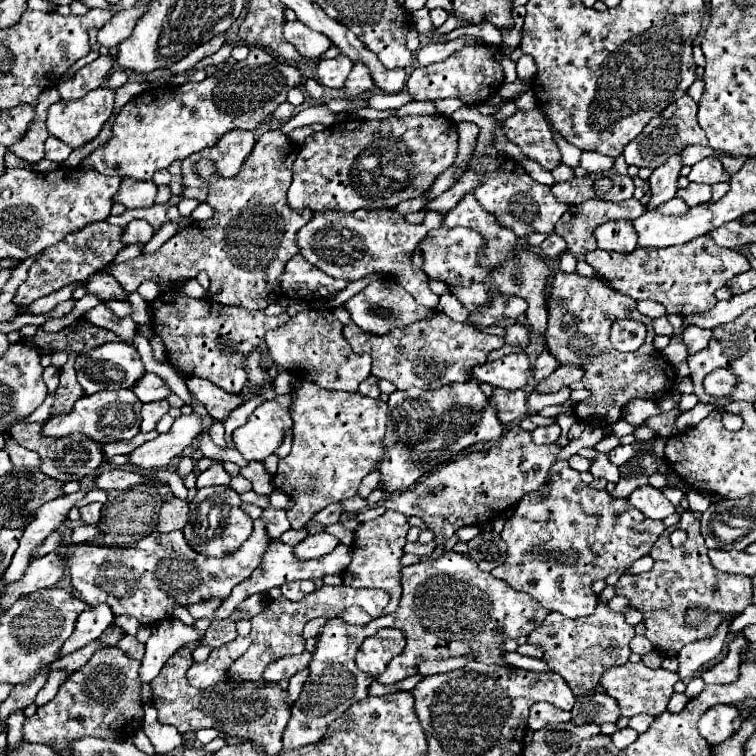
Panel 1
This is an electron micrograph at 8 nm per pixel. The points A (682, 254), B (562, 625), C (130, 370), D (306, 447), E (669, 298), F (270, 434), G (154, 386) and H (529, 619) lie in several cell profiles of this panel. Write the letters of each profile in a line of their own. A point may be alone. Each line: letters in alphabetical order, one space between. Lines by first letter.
A E
B
C
D
F
G
H

